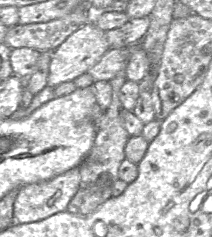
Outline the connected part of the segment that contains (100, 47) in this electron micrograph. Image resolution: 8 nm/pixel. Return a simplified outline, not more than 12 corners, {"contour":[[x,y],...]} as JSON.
{"contour":[[89,21],[53,51],[47,86],[74,81],[110,49]]}

